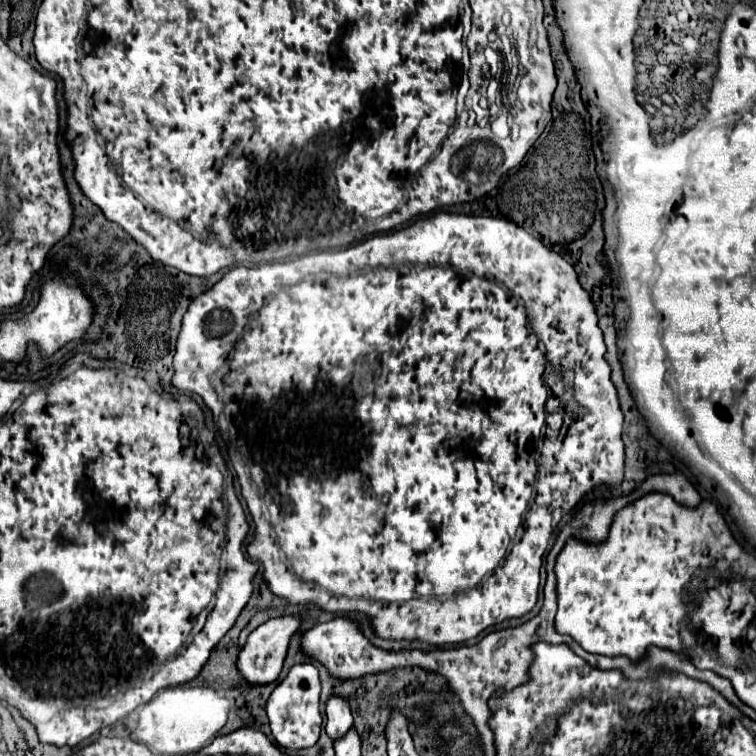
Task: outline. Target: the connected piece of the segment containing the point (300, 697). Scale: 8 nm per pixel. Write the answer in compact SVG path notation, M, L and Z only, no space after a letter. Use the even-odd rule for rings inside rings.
M297 663L289 669L287 677L275 687L267 701L267 717L273 739L285 749L305 749L313 747L321 731L321 713L319 713L319 693L321 681L319 671L313 663Z

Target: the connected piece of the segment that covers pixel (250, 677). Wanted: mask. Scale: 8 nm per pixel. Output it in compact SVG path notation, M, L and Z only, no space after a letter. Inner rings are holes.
M283 615L283 617L277 617L277 619L269 619L267 623L259 625L247 639L243 651L239 653L239 659L237 659L237 667L241 671L241 675L249 681L249 683L255 683L255 685L265 685L265 683L273 683L279 673L281 673L281 667L283 667L283 661L285 661L285 655L287 655L287 647L291 643L291 637L299 631L303 623L303 617L301 615Z

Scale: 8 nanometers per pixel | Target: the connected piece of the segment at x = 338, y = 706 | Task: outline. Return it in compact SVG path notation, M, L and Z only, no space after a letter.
M329 695L327 703L325 703L325 715L327 715L327 725L325 731L331 739L341 737L343 733L347 733L347 729L353 725L353 717L351 717L351 709L345 697L341 695Z

